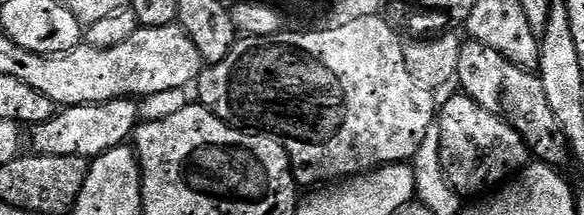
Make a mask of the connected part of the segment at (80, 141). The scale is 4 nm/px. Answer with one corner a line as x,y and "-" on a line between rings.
118,97
112,101
101,103
85,103
84,105
69,105
62,111
56,112
45,123
34,126
30,130
31,145
40,157
103,157
106,153
114,154
119,146
124,144
134,134
136,125
140,124
139,109
134,100
126,97

